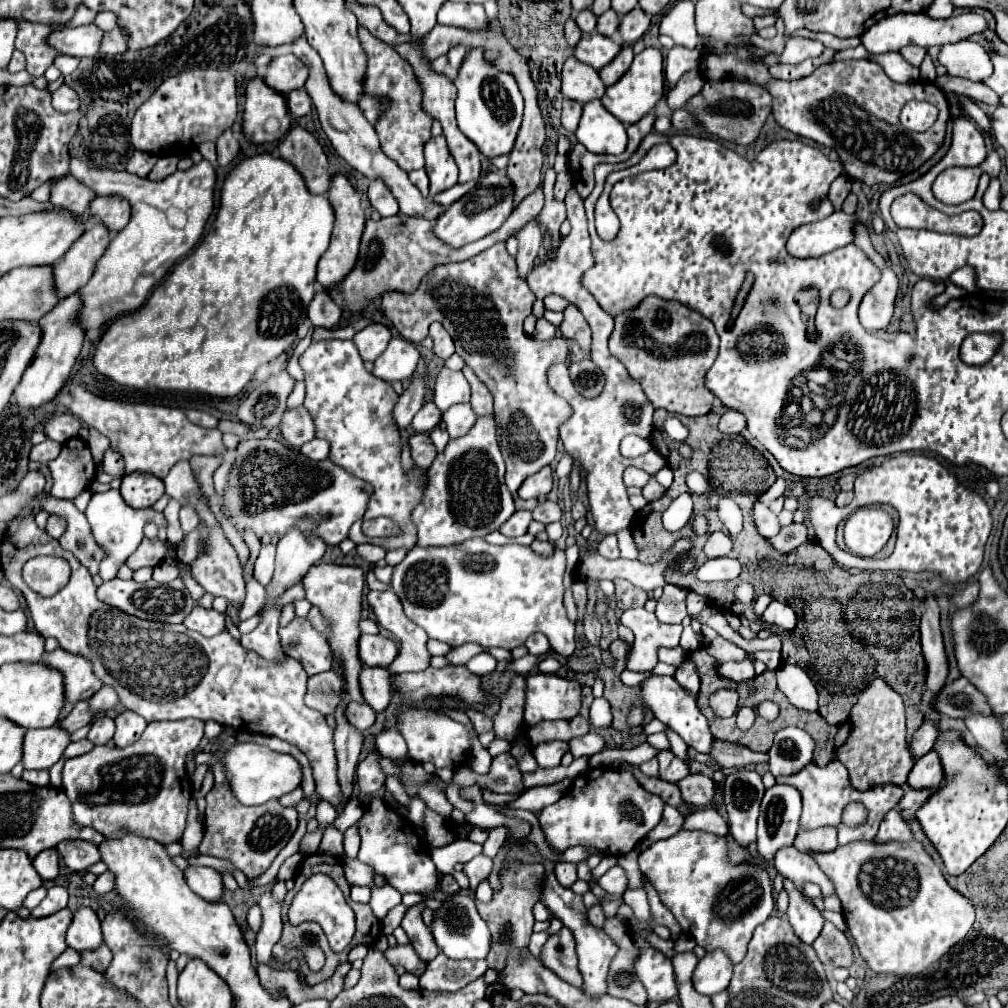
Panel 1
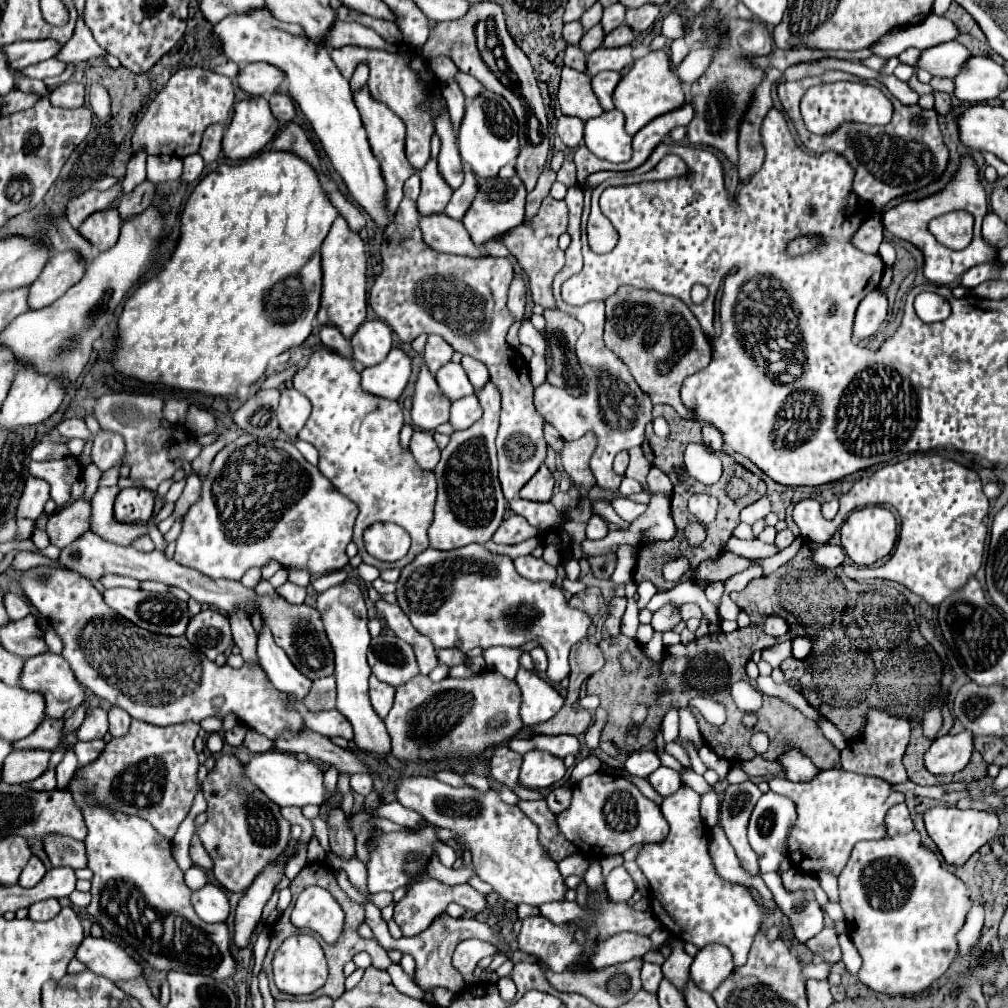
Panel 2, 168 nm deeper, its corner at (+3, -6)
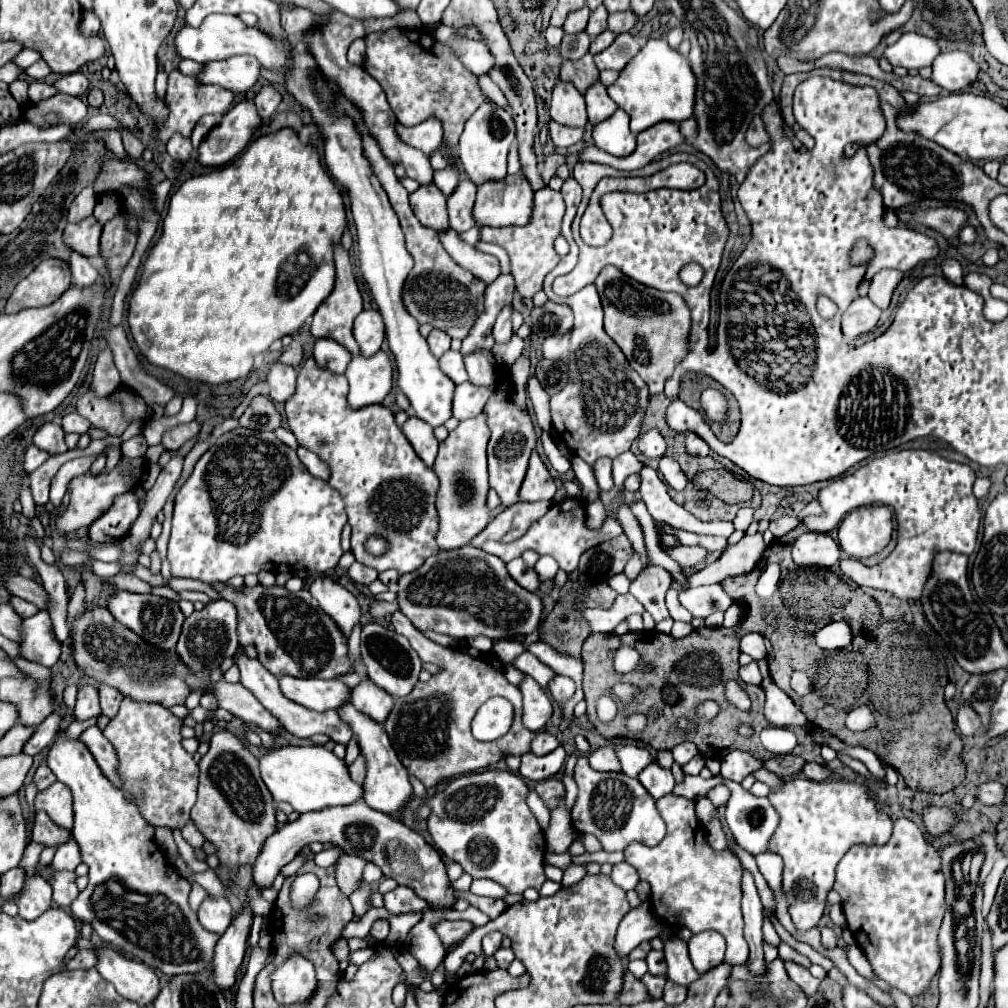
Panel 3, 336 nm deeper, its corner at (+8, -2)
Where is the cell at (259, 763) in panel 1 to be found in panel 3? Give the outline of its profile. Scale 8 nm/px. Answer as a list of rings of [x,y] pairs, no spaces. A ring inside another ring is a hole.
[[[286,745],[268,749],[260,757],[260,777],[274,801],[286,801],[298,813],[350,805],[362,797],[362,785],[350,779],[344,761],[322,745]]]

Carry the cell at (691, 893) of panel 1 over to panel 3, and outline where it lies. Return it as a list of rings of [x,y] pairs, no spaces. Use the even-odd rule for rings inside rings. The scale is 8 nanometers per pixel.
[[[668,793],[656,801],[666,821],[668,833],[656,847],[630,843],[624,851],[626,863],[636,867],[642,881],[650,885],[650,903],[654,915],[670,927],[686,927],[692,933],[706,929],[718,931],[726,939],[726,963],[740,965],[748,959],[748,943],[744,939],[744,921],[740,913],[740,877],[742,865],[738,857],[724,849],[714,851],[706,841],[706,831],[694,815],[694,801]]]

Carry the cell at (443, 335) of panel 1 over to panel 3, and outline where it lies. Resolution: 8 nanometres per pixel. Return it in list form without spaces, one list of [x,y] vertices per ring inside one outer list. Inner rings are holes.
[[[432,329],[426,341],[428,341],[428,347],[436,359],[442,357],[450,349],[450,337],[440,329]]]

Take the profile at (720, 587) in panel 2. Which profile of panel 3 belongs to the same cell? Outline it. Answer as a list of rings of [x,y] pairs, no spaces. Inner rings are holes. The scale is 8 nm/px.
[[[720,583],[696,587],[696,589],[684,589],[680,591],[680,603],[700,619],[706,619],[714,611],[726,611],[732,605],[732,599],[726,595]]]

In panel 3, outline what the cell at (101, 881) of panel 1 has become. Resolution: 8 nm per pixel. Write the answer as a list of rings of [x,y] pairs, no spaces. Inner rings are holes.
[[[60,871],[52,875],[52,889],[54,889],[54,903],[60,907],[70,907],[70,903],[76,899],[78,895],[78,887],[74,883],[76,873],[70,871]]]

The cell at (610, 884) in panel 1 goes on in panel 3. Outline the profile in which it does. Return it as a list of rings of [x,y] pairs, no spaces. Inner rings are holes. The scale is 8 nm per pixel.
[[[622,861],[622,863],[616,863],[614,867],[612,867],[612,873],[610,873],[610,879],[612,879],[612,883],[614,885],[618,885],[618,887],[622,887],[624,891],[630,891],[630,889],[634,889],[636,885],[638,885],[638,873],[636,873],[636,869],[632,867],[632,865],[628,865],[626,861]]]

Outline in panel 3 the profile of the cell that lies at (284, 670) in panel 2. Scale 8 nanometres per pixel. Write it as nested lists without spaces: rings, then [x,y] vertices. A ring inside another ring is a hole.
[[[280,675],[278,683],[288,699],[314,711],[338,709],[350,699],[350,687],[346,687],[338,679],[322,681],[322,679],[294,679],[288,675]]]

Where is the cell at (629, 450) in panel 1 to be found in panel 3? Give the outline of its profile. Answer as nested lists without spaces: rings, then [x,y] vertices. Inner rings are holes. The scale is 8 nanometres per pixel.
[[[610,457],[598,459],[596,465],[594,465],[594,475],[596,475],[600,491],[612,489],[614,487],[614,481],[612,481],[612,459]]]

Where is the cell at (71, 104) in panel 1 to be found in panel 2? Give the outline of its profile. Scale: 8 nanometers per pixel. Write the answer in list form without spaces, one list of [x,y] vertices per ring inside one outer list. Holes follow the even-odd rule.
[[[63,83],[55,87],[49,95],[51,105],[55,107],[81,107],[85,97],[85,87],[81,83]]]

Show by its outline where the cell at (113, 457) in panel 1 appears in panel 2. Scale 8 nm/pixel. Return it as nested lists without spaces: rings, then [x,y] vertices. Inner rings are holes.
[[[103,429],[97,431],[97,435],[93,437],[93,463],[101,471],[111,469],[121,459],[123,453],[125,453],[125,441],[119,433]]]

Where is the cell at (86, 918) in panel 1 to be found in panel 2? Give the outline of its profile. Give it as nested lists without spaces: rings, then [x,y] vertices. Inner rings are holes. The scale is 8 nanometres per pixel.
[[[85,937],[79,945],[77,959],[87,965],[89,971],[111,979],[113,983],[131,981],[143,975],[141,965],[129,957],[115,941],[105,937]]]

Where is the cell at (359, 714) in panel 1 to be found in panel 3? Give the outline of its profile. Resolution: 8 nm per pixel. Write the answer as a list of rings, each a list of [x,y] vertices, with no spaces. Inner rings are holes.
[[[244,649],[236,655],[236,665],[240,669],[240,683],[250,689],[254,693],[254,697],[274,715],[280,719],[280,723],[286,727],[286,731],[290,731],[292,735],[296,737],[312,737],[312,735],[318,735],[318,733],[324,733],[328,735],[334,743],[342,743],[342,745],[348,745],[348,741],[352,739],[352,731],[350,727],[340,721],[338,713],[336,711],[324,711],[324,713],[318,713],[318,711],[310,711],[308,707],[302,707],[298,703],[292,703],[290,699],[286,699],[278,687],[278,681],[274,675],[270,675],[270,671],[266,671],[266,667],[262,667],[262,663],[258,663],[258,659],[250,659]]]

